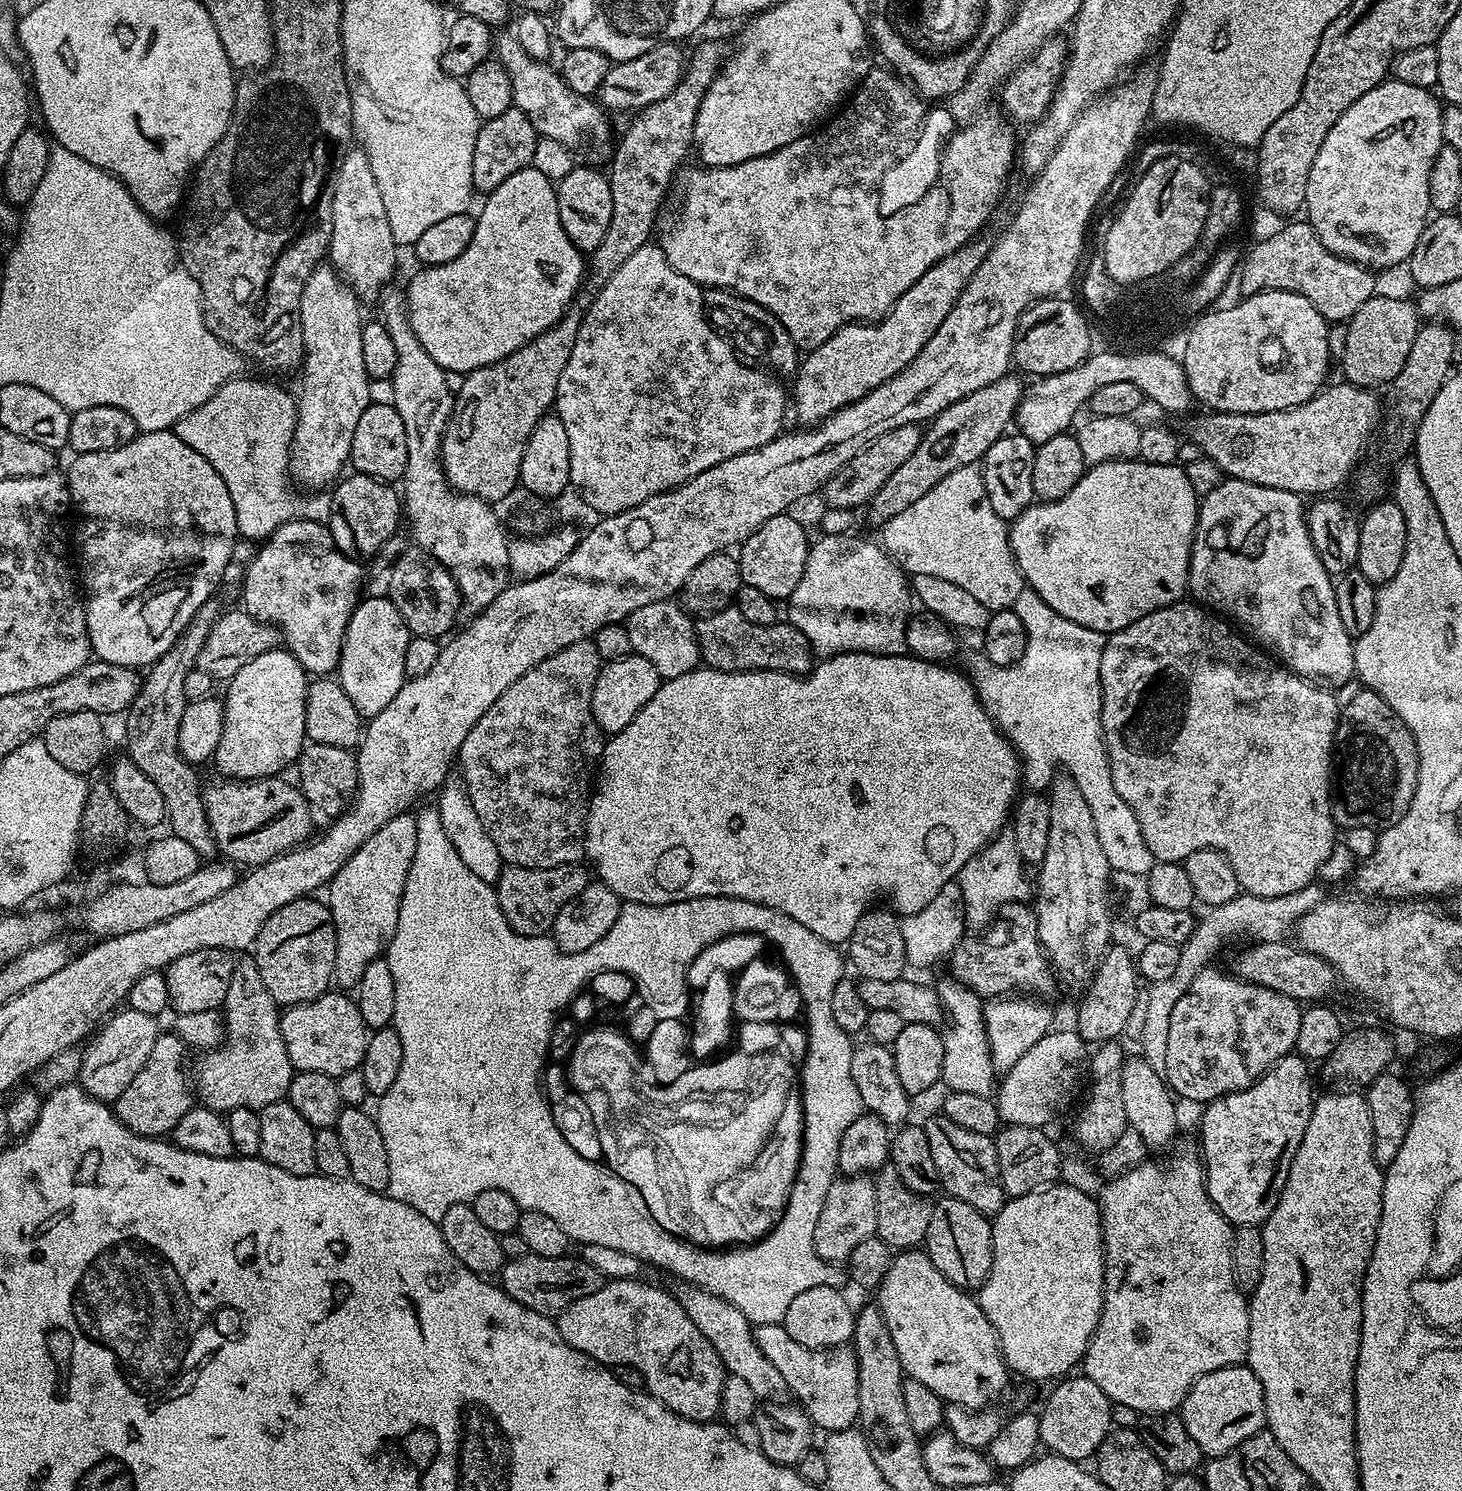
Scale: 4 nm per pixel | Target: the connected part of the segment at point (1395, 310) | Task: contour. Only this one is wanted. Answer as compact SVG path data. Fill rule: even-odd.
M1377 294L1358 306L1347 326L1346 350L1338 360L1344 367L1343 379L1359 388L1380 390L1383 384L1391 385L1402 374L1402 366L1406 366L1406 358L1410 358L1410 348L1422 326L1422 316L1413 301L1411 304L1396 296Z

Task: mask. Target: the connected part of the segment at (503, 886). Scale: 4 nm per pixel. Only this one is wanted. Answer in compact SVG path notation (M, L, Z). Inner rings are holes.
M583 863L553 868L523 868L509 864L502 870L494 887L506 922L510 922L510 926L520 935L542 936L551 933L558 910L562 910L570 898L582 894L589 882L590 872Z

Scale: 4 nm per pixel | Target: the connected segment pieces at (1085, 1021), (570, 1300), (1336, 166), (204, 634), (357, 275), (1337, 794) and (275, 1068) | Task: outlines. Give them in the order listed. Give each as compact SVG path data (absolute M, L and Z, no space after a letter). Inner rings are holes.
M1119 942L1113 943L1100 959L1096 975L1088 985L1080 1000L1080 1009L1076 1012L1075 1031L1081 1039L1092 1046L1099 1046L1107 1040L1123 1037L1124 1027L1132 1020L1132 1015L1138 1012L1138 997L1142 988L1136 985L1138 973L1133 953L1128 953Z
M529 1254L517 1260L508 1260L498 1273L499 1287L504 1289L511 1300L522 1302L522 1306L553 1318L559 1317L561 1312L578 1302L578 1298L594 1294L594 1290L598 1290L605 1282L606 1277L594 1270L594 1266L572 1254L558 1258L542 1258Z
M1389 78L1383 84L1366 90L1366 94L1362 94L1362 98L1358 98L1358 102L1351 104L1342 114L1342 118L1338 118L1338 122L1334 122L1334 126L1330 126L1330 134L1326 134L1326 142L1322 142L1322 150L1318 150L1318 158L1314 158L1314 166L1310 166L1310 182L1306 182L1306 202L1304 203L1306 213L1308 212L1307 223L1312 225L1318 238L1322 238L1322 246L1326 246L1326 250L1347 260L1352 260L1356 264L1363 264L1369 270L1392 268L1395 264L1403 265L1411 258L1414 246L1418 246L1418 238L1424 233L1424 226L1430 219L1428 175L1440 149L1445 147L1442 134L1444 118L1442 104L1435 95L1433 95L1434 97L1432 95L1433 93L1427 88L1410 86L1401 80Z
M211 598L203 602L172 648L147 669L140 692L126 713L127 755L158 786L164 803L166 824L172 827L169 828L171 835L182 838L182 842L190 842L190 846L194 846L201 858L215 857L218 849L210 830L210 822L206 818L204 793L202 783L196 777L197 769L186 763L178 750L178 726L182 726L182 714L189 702L184 693L187 676L197 667L196 659L202 645L206 638L210 638L210 630L216 625L222 611L222 605L217 600Z
M349 147L344 153L338 170L338 178L334 182L332 240L328 243L331 267L340 273L357 300L376 302L379 301L384 289L389 287L391 280L388 279L396 272L396 252L398 252L398 245L394 242L394 234L390 234L390 216L386 214L386 206L382 203L382 190L378 190L374 170L370 170L370 158L366 158L363 148Z
M1361 687L1349 704L1341 707L1340 724L1336 727L1330 806L1337 825L1344 830L1354 826L1383 830L1397 824L1402 814L1406 814L1410 798L1414 798L1417 782L1418 750L1406 722L1394 714L1392 707L1377 692Z
M247 956L241 957L233 965L230 987L222 1005L223 1023L226 1039L219 1046L205 1051L196 1064L194 1072L194 1092L199 1103L218 1113L227 1114L235 1108L255 1108L257 1110L285 1099L294 1075L290 1054L286 1054L286 1042L280 1033L279 1009L276 1001L262 980L256 962Z

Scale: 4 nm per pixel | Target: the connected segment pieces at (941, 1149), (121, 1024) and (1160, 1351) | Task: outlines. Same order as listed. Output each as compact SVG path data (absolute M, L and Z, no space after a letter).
M943 1114L923 1121L922 1127L926 1142L930 1142L930 1158L934 1158L934 1166L938 1166L940 1188L947 1195L966 1202L966 1206L974 1206L974 1210L984 1216L995 1217L1006 1202L1004 1187L1000 1184L995 1139L986 1134L974 1134L974 1130L966 1130L958 1126L958 1122L950 1122L950 1118Z
M125 1007L123 1011L109 1015L99 1031L91 1037L92 1045L82 1052L78 1083L96 1100L115 1102L122 1090L130 1086L134 1074L138 1074L138 1070L146 1066L146 1058L150 1058L150 1050L154 1050L154 1042L158 1035L157 1017L142 1014L129 1007Z
M1199 1155L1176 1156L1169 1164L1151 1164L1145 1162L1120 1176L1113 1176L1098 1195L1100 1206L1100 1225L1104 1231L1104 1301L1098 1326L1088 1343L1088 1349L1082 1361L1082 1372L1106 1394L1113 1405L1130 1406L1139 1414L1154 1412L1175 1413L1183 1404L1190 1386L1198 1378L1210 1374L1219 1368L1230 1368L1245 1363L1250 1338L1250 1318L1248 1300L1245 1293L1236 1289L1232 1273L1232 1234L1234 1225L1218 1211L1208 1196L1208 1187L1204 1185L1204 1166Z

